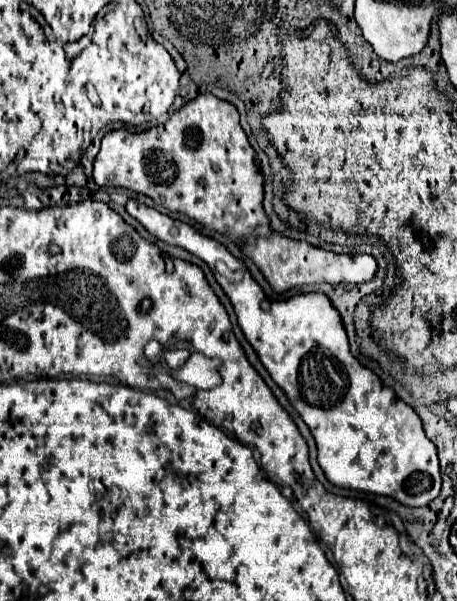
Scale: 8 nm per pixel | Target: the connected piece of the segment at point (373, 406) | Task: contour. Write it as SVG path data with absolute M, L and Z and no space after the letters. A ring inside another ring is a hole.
M217 275L217 283L229 295L238 324L241 325L247 341L257 351L261 363L265 365L273 381L287 393L301 419L309 425L317 441L317 459L327 481L345 489L387 495L407 507L429 505L441 489L435 445L425 437L419 415L401 399L397 401L393 389L381 385L373 371L361 367L353 355L349 357L349 341L341 317L331 301L323 293L301 293L287 301L273 301L267 309L263 307L265 293L251 279L251 275L243 275L243 279L237 283L229 283L223 275Z

